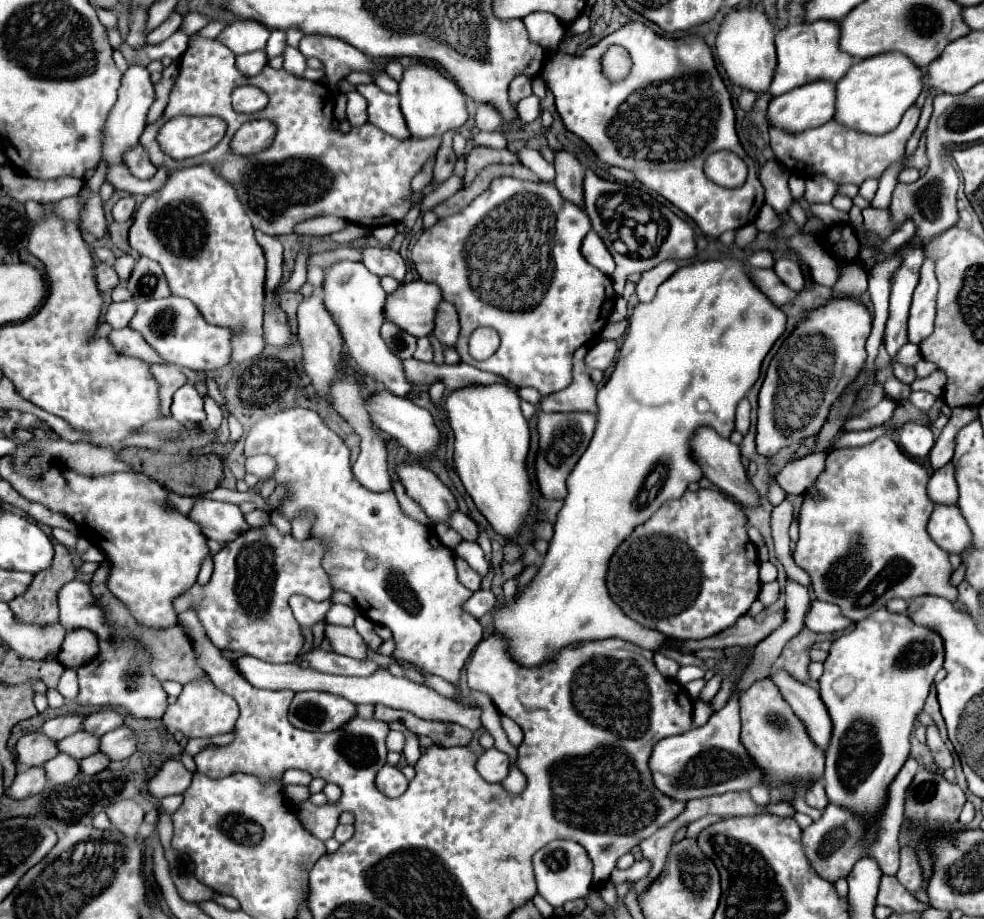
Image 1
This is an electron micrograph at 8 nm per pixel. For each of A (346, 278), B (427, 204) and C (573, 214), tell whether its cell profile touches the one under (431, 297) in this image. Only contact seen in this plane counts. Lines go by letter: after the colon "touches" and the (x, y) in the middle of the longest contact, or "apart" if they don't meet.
A: touches (384, 307)
B: apart
C: touches (436, 286)

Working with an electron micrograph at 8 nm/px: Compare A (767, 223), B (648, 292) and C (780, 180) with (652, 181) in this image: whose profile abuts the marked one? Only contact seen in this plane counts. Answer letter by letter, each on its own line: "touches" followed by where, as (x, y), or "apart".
A: touches (758, 213)
B: apart
C: touches (761, 184)

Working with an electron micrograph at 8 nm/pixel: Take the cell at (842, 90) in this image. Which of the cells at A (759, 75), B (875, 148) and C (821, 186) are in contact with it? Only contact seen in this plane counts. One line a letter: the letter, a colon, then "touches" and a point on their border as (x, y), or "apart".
A: apart
B: touches (873, 133)
C: apart

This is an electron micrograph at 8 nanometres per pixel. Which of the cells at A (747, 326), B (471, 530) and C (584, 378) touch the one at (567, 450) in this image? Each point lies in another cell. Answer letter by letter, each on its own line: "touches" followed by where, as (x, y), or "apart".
A: touches (571, 471)
B: apart
C: touches (568, 412)

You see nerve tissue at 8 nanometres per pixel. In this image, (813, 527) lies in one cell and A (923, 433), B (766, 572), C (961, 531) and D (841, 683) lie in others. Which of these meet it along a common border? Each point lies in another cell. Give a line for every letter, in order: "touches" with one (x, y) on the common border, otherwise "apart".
A: touches (902, 450)
B: apart
C: touches (931, 536)
D: touches (869, 615)

